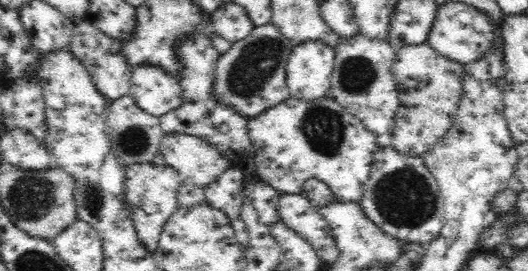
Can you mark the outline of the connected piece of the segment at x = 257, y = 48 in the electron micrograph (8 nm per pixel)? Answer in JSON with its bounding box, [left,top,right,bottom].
[214,22,295,120]

